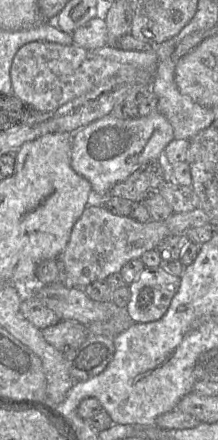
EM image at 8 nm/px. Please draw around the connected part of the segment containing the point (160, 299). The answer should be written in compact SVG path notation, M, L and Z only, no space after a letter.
M163 266L145 267L136 280L128 284L131 297L126 310L134 323L148 323L161 319L180 283L180 277L170 274Z

